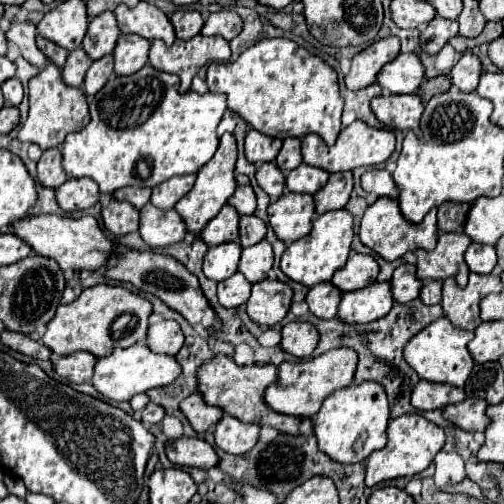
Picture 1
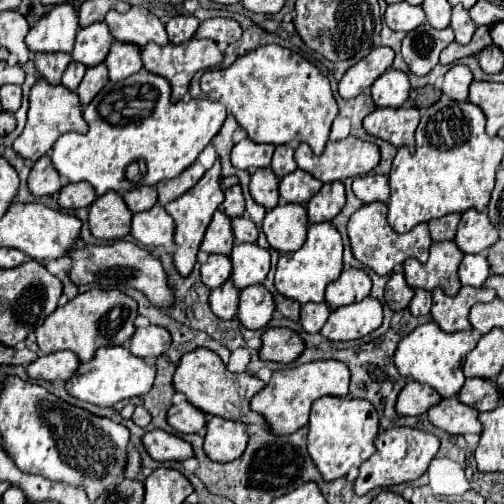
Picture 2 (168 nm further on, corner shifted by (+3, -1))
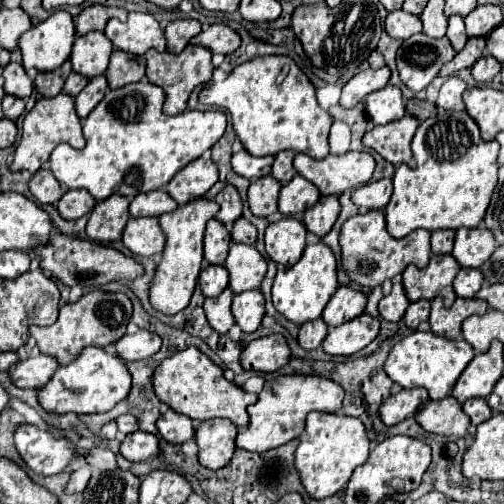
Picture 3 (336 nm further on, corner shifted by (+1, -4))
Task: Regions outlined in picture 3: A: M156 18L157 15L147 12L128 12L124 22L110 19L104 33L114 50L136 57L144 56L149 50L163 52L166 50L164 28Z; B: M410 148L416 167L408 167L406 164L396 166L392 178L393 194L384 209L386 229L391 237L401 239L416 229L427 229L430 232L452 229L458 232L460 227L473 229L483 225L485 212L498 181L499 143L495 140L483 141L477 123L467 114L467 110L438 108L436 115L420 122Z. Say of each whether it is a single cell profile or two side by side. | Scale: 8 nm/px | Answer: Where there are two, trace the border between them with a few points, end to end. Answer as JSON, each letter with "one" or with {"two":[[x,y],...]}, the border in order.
{"A":"one","B":"one"}

